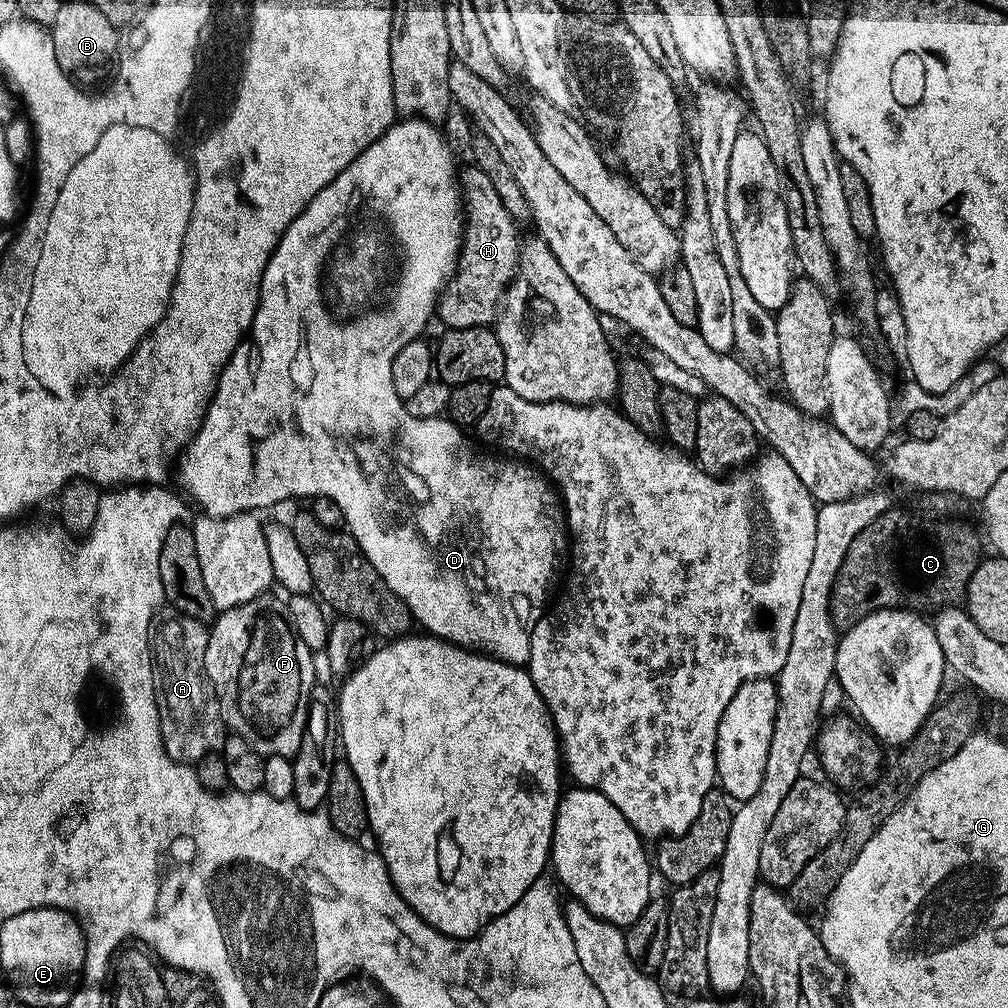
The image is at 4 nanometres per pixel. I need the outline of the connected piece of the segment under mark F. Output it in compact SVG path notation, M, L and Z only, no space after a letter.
M265 594L246 602L242 606L223 609L211 621L204 659L204 672L216 692L216 703L224 727L231 735L240 736L258 754L287 756L292 758L303 744L304 733L308 731L308 710L311 688L317 683L316 664L312 661L313 649L302 642L292 626L288 605L283 599Z

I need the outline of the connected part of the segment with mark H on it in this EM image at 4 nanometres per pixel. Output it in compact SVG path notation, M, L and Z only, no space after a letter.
M468 166L465 172L463 169L462 204L466 209L466 231L462 236L458 267L440 293L435 311L448 330L495 325L504 293L517 275L520 262L522 240L516 237L518 225L506 214L506 206L502 206L502 198L498 198L490 177L475 166Z

